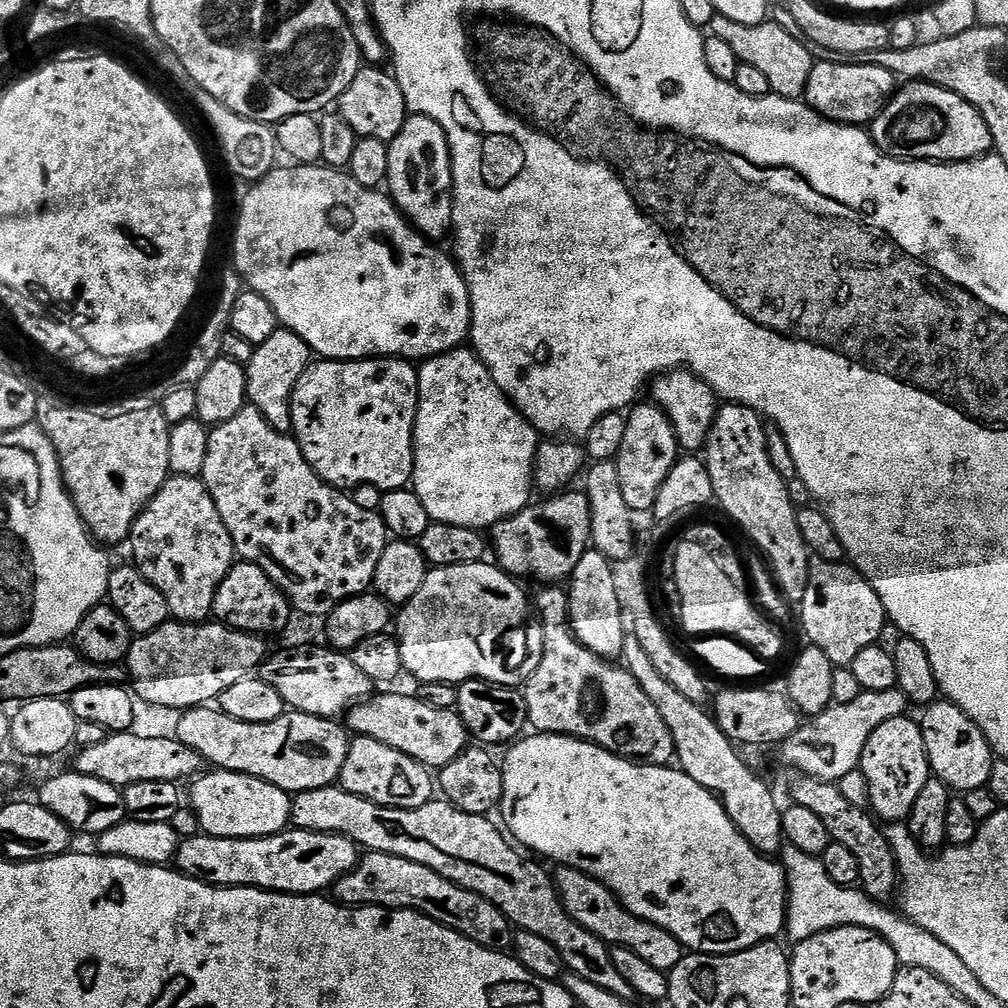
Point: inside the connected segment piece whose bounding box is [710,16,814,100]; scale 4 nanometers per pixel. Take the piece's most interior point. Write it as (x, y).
(784, 58)

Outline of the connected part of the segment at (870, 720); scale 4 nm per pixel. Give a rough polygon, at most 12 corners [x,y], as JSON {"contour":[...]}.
{"contour":[[897,687],[811,717],[778,752],[797,773],[838,782],[882,722],[905,715]]}

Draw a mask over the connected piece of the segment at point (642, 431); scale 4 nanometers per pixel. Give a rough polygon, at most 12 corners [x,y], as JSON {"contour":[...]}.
{"contour":[[654,403],[627,413],[618,466],[633,514],[655,509],[682,456],[668,415]]}

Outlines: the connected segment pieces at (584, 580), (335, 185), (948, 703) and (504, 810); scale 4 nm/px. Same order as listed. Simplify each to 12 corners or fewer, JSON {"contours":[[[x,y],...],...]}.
{"contours":[[[582,554],[566,584],[568,622],[586,650],[623,653],[626,613],[613,565]],[[288,166],[234,267],[325,360],[461,347],[460,265],[391,195]],[[947,698],[919,721],[931,775],[953,793],[988,786],[994,753]],[[517,739],[498,812],[685,949],[776,940],[783,863],[676,766]]]}

